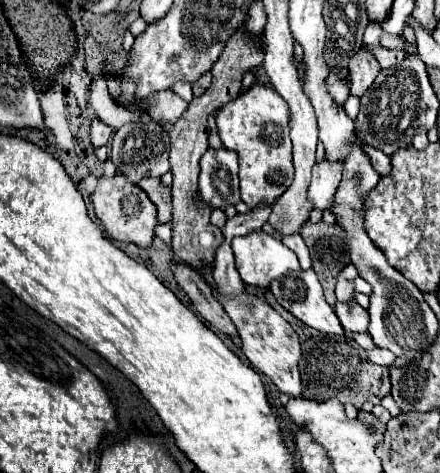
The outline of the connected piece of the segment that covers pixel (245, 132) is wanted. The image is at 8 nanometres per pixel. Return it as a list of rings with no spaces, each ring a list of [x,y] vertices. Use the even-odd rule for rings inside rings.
[[[254,83],[250,89],[242,91],[236,99],[224,105],[224,109],[218,109],[214,117],[224,147],[236,151],[240,157],[242,201],[252,209],[258,203],[274,203],[288,189],[294,177],[286,101],[274,89]],[[262,105],[264,105],[264,117],[262,117]]]

